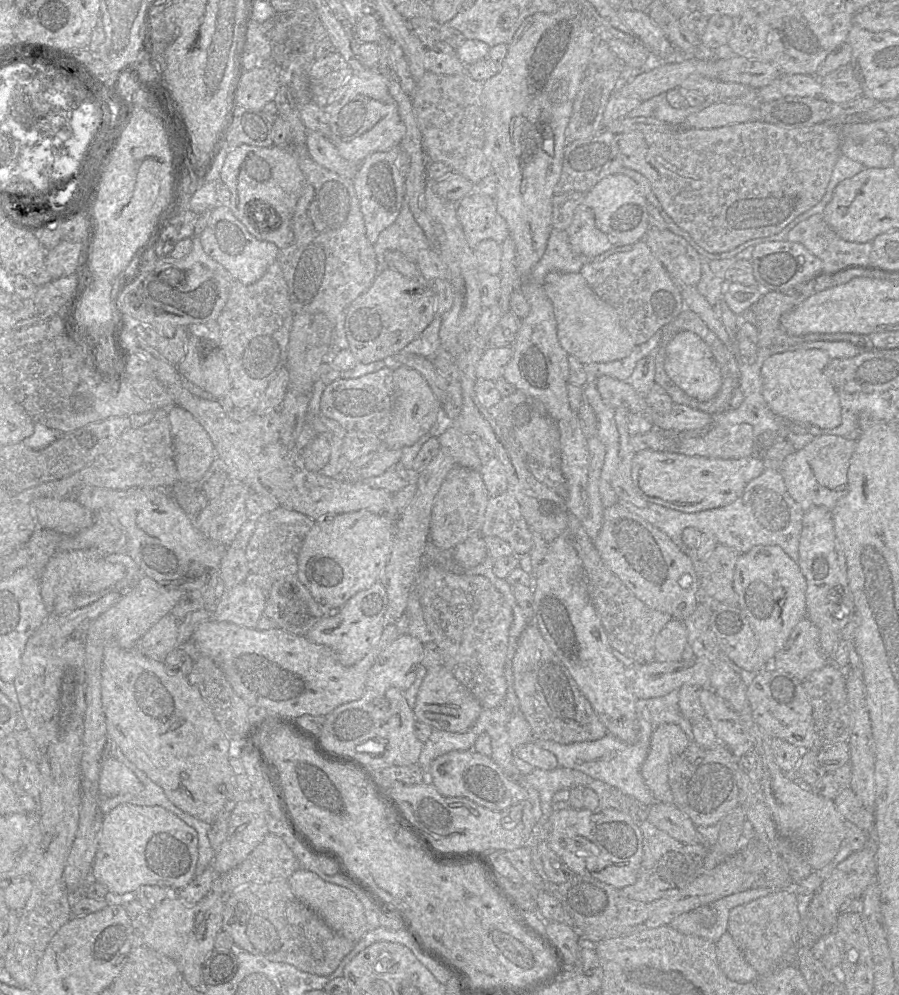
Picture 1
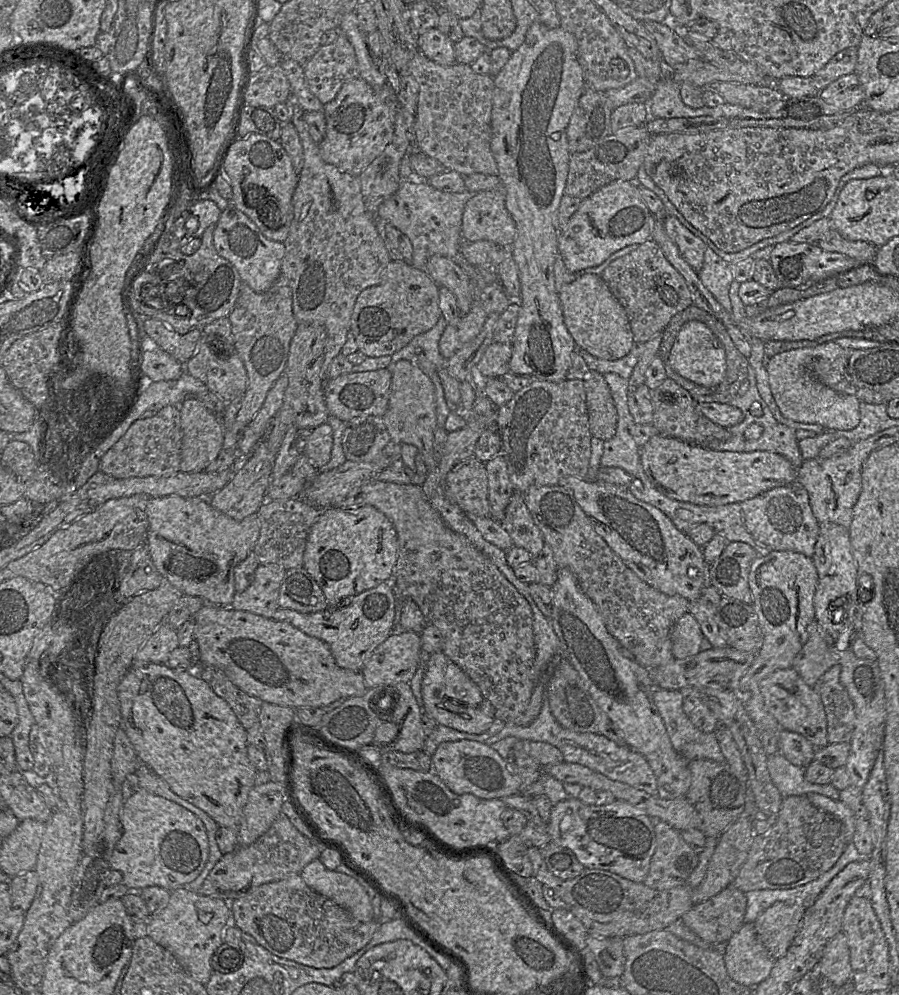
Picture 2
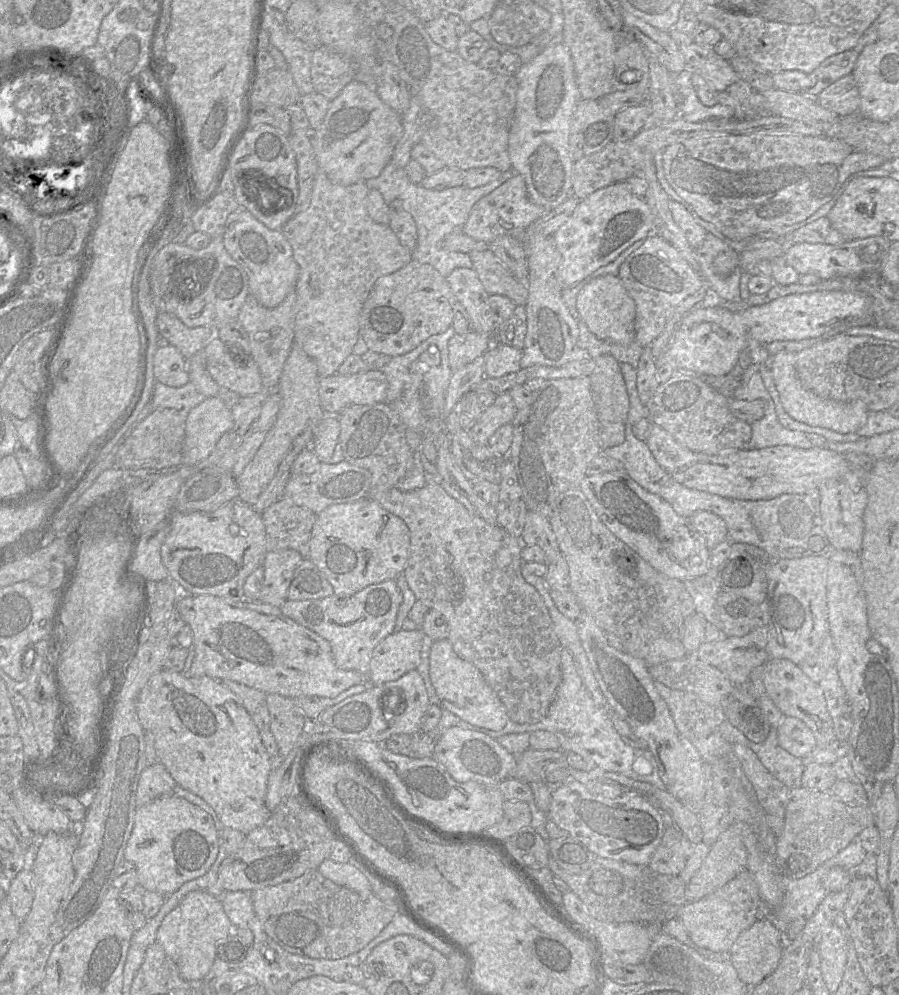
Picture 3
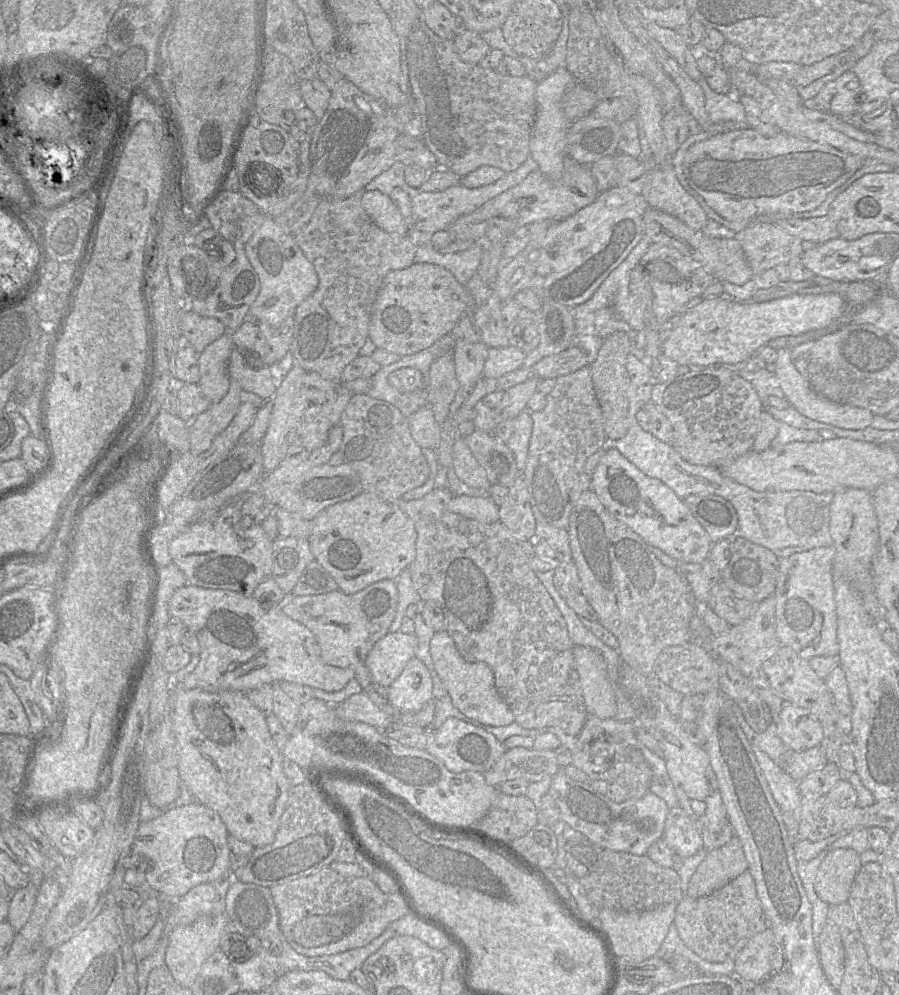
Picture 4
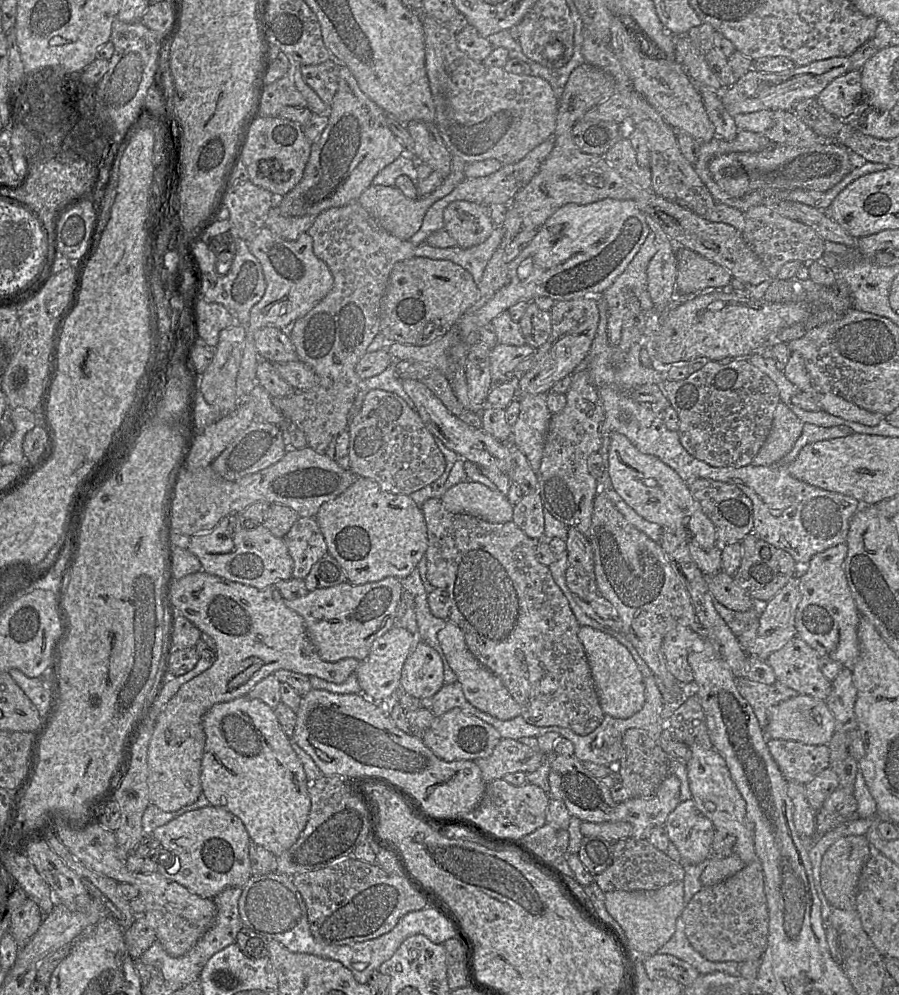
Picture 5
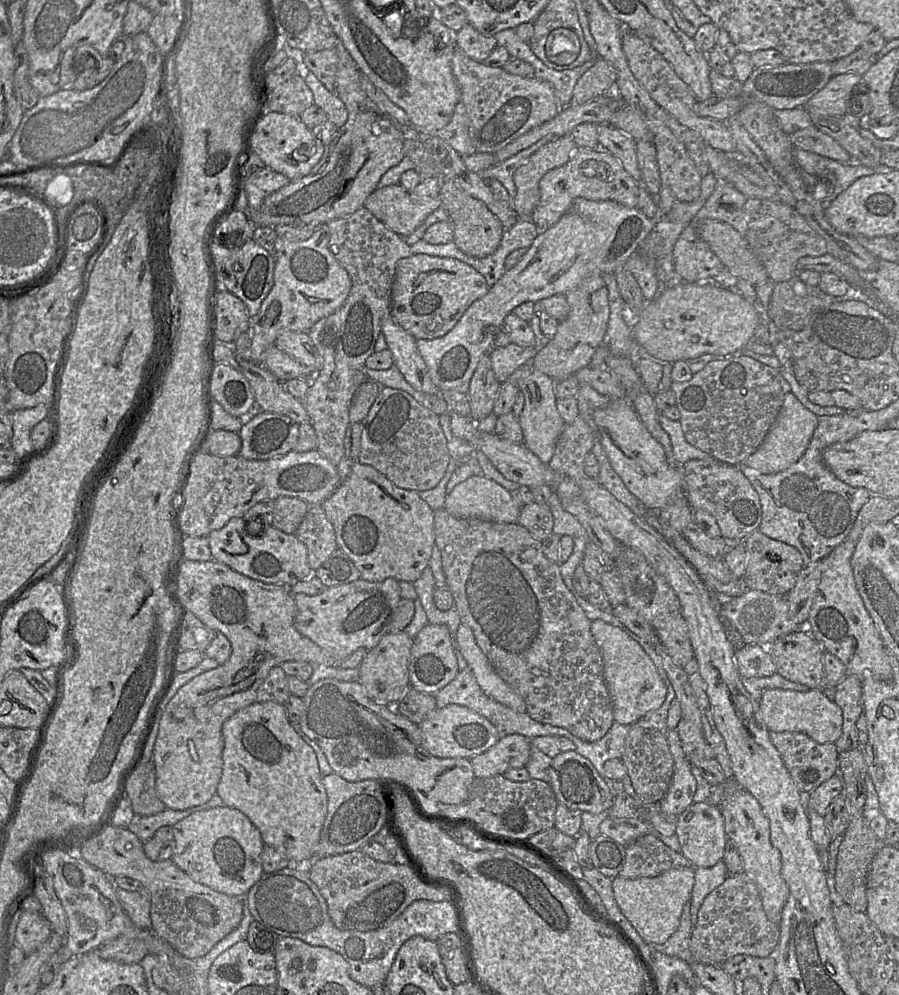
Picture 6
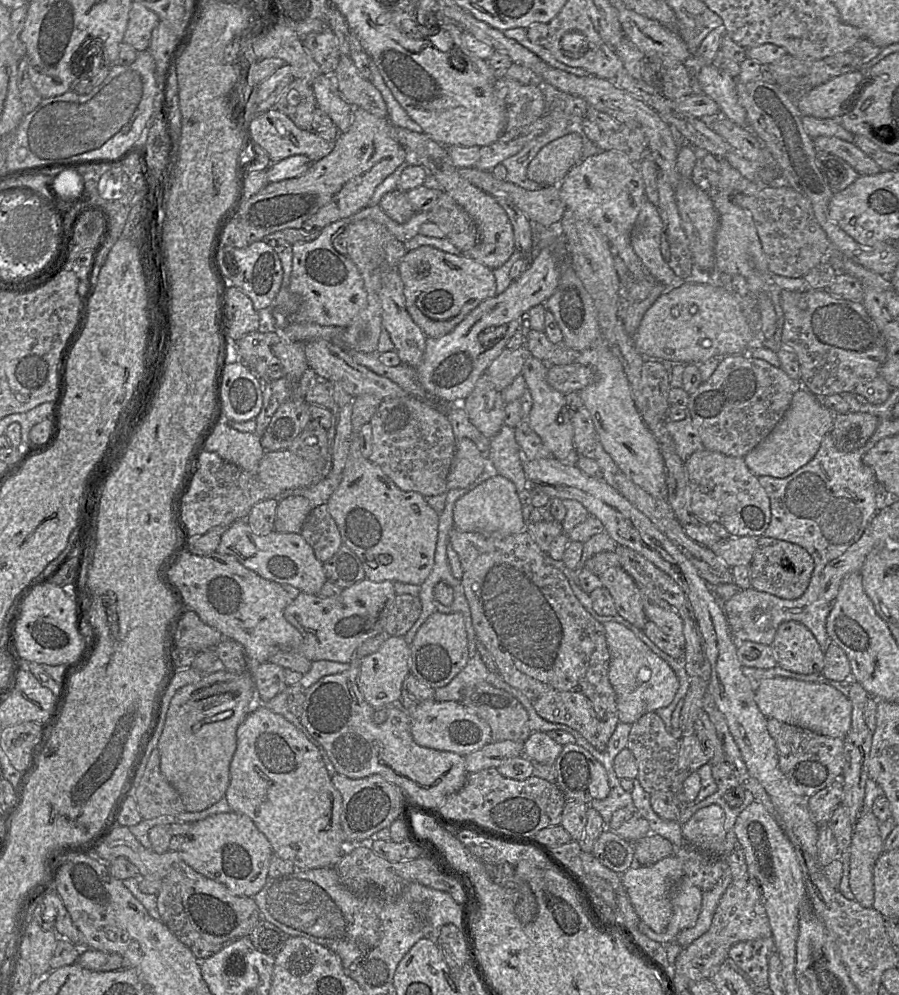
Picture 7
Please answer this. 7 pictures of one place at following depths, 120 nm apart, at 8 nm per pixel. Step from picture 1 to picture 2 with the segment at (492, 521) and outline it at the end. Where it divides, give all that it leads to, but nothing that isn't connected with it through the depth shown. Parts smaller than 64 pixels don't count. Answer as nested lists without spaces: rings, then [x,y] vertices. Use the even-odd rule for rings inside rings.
[[[515,492],[506,508],[504,518],[500,521],[501,526],[508,532],[512,538],[515,547],[524,548],[531,553],[533,558],[537,557],[542,551],[545,540],[544,537],[535,524],[523,498],[523,494]]]

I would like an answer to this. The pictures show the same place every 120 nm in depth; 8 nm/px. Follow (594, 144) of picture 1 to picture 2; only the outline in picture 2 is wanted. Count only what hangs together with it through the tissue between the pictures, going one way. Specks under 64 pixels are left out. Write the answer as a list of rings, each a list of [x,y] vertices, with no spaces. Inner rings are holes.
[[[644,125],[627,127],[610,133],[587,151],[571,153],[564,194],[584,199],[612,181],[635,180],[652,136]]]

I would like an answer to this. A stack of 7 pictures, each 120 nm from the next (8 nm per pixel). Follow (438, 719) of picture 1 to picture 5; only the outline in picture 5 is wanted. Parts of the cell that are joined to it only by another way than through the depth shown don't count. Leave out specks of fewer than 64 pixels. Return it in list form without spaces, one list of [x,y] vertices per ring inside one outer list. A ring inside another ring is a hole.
[[[447,622],[437,635],[440,644],[443,663],[455,673],[457,682],[461,685],[466,700],[478,710],[490,714],[499,720],[514,719],[521,714],[519,704],[501,680],[484,665],[482,665],[469,651],[463,631],[455,624]]]

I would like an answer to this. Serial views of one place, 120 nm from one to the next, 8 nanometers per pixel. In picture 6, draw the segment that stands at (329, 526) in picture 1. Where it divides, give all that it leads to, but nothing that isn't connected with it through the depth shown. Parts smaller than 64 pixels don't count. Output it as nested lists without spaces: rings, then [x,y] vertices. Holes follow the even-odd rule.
[[[354,461],[349,476],[322,503],[333,525],[336,542],[354,563],[360,578],[370,582],[394,578],[415,582],[428,567],[435,547],[434,510],[419,496],[419,492],[399,488],[370,465]]]

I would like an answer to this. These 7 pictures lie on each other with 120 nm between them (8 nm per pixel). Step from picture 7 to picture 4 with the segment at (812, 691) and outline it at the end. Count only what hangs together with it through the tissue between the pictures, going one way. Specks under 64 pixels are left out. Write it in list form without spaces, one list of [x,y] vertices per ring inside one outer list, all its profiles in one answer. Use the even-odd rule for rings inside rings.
[[[790,704],[783,705],[777,722],[777,735],[792,751],[820,746],[823,727],[809,710]]]

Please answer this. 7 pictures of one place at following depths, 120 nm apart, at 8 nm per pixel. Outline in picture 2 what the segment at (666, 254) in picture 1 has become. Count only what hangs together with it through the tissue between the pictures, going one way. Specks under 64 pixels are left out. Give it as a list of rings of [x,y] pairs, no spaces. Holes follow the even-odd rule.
[[[667,215],[663,219],[666,234],[677,246],[682,258],[699,272],[703,265],[706,244],[689,231],[675,216]]]

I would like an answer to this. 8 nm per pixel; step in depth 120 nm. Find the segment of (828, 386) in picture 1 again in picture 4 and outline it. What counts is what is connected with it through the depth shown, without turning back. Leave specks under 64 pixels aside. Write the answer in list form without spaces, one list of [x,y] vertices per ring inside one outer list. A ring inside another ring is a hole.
[[[779,349],[775,365],[776,371],[774,374],[784,392],[784,398],[788,400],[791,407],[795,408],[803,416],[847,430],[863,430],[870,426],[874,414],[869,410],[846,404],[838,404],[818,395],[792,362],[791,349]]]

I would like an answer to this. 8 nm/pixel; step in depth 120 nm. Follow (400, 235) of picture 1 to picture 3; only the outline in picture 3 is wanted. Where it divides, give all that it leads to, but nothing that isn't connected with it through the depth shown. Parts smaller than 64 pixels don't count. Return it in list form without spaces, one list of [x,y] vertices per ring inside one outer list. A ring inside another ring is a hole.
[[[388,165],[379,177],[370,179],[366,183],[369,189],[378,190],[389,205],[396,199],[401,200],[403,208],[412,215],[417,226],[417,245],[412,251],[412,259],[431,265],[444,278],[447,278],[454,269],[472,268],[473,264],[469,254],[444,249],[444,239],[454,231],[460,231],[478,200],[515,175],[518,175],[516,171],[509,170],[502,173],[497,180],[473,189],[458,186],[444,190],[431,190],[424,188],[421,184],[412,183],[405,169]]]

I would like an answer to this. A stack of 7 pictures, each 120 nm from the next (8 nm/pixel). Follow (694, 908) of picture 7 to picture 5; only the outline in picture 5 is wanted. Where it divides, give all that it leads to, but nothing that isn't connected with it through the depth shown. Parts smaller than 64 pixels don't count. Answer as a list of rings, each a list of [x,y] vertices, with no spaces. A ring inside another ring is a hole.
[[[679,916],[676,921],[675,931],[671,938],[658,951],[658,955],[672,955],[695,968],[700,974],[713,973],[711,967],[705,963],[710,963],[697,952],[690,944],[685,934],[685,924]]]

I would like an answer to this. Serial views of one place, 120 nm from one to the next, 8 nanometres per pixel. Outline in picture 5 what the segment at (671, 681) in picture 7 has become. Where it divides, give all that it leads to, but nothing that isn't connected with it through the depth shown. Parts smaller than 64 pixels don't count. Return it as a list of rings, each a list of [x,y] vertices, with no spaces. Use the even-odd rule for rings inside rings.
[[[581,627],[578,637],[585,650],[604,714],[613,718],[627,719],[639,712],[646,699],[645,683],[630,651],[613,636],[591,627]]]

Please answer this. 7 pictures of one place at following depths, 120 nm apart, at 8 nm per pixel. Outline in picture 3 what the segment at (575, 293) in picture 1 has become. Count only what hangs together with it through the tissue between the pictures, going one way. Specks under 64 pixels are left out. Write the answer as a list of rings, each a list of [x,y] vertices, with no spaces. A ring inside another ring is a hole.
[[[604,275],[590,279],[576,297],[577,317],[598,339],[628,345],[635,336],[635,301],[629,296],[617,276]]]

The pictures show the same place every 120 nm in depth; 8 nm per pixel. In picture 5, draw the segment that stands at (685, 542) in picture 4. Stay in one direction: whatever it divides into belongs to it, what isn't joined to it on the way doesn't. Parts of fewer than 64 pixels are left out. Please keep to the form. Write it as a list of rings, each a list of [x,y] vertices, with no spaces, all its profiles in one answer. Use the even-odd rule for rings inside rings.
[[[621,433],[610,435],[607,475],[613,489],[638,515],[665,529],[686,529],[693,542],[703,549],[717,545],[715,526],[692,496],[688,483],[658,457],[640,452]]]

